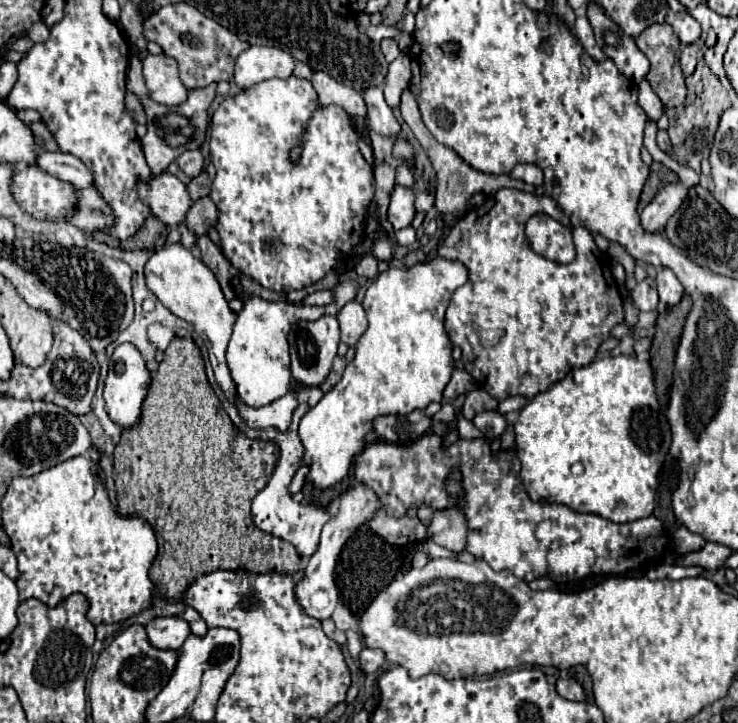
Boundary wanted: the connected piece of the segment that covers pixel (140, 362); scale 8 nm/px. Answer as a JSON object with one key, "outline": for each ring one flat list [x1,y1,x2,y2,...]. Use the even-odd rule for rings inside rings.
{"outline":[[121,344,115,348,111,362,109,362,109,374,105,380,105,390,103,390,103,398,105,398,105,408,109,418,121,426,123,430,133,428,139,424,141,418,141,406,143,400,147,396,147,388,149,388,151,376,149,370,145,366,145,360,141,358,141,354,135,350,135,346,131,344]]}

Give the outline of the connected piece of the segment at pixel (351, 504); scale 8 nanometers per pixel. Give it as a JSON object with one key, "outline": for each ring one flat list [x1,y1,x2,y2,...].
{"outline":[[353,486,351,490,347,490,341,498,339,498,339,514,335,518,331,518,323,532,321,532,321,542,319,542,319,548,317,552,309,558,309,564,305,568,305,578,299,582,299,588,295,588,295,594,297,594,297,600,299,604,303,606,305,614,309,614,311,618,317,618,317,620,325,620,325,618,331,618,333,610,337,608,339,604,339,592,337,592,337,586,335,586,335,580,333,580,333,572,335,572,335,562,337,562,337,556,345,544,345,540,349,538,349,534,361,526,363,522,371,520,371,516,375,516,379,508,379,498,375,496,375,492,371,492,367,486]]}

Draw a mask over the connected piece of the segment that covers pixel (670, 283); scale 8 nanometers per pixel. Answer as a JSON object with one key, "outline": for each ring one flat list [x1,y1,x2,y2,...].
{"outline":[[669,268,659,270,659,274,657,274,657,290,659,290,659,300,665,306,675,306,683,296,683,286]]}

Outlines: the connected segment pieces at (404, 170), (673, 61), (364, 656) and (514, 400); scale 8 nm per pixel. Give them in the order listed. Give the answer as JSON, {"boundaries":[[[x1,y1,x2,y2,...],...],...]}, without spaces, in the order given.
{"boundaries":[[[400,164,396,168,395,181,397,184,401,184,407,188,414,189,415,179,408,167,404,164]],[[653,24,649,26,643,34,639,34,635,38,639,50,647,56,647,60,651,62,651,70,647,74,647,80,653,88,653,92,661,98,665,108,677,108,685,102,687,96,687,86,685,86,685,76,679,68,679,48,681,42,677,38,677,34,673,32,673,28,669,24]],[[363,648,361,656,359,656,359,662,361,662,361,670,365,674,373,674,373,672,377,672,379,668,383,668,387,664,387,658,385,658,383,650]],[[509,396,507,400,501,400,501,402,499,402,497,412,499,412,501,416,507,416,509,412,519,412,525,404,527,404,527,398,523,398,523,396]]]}

